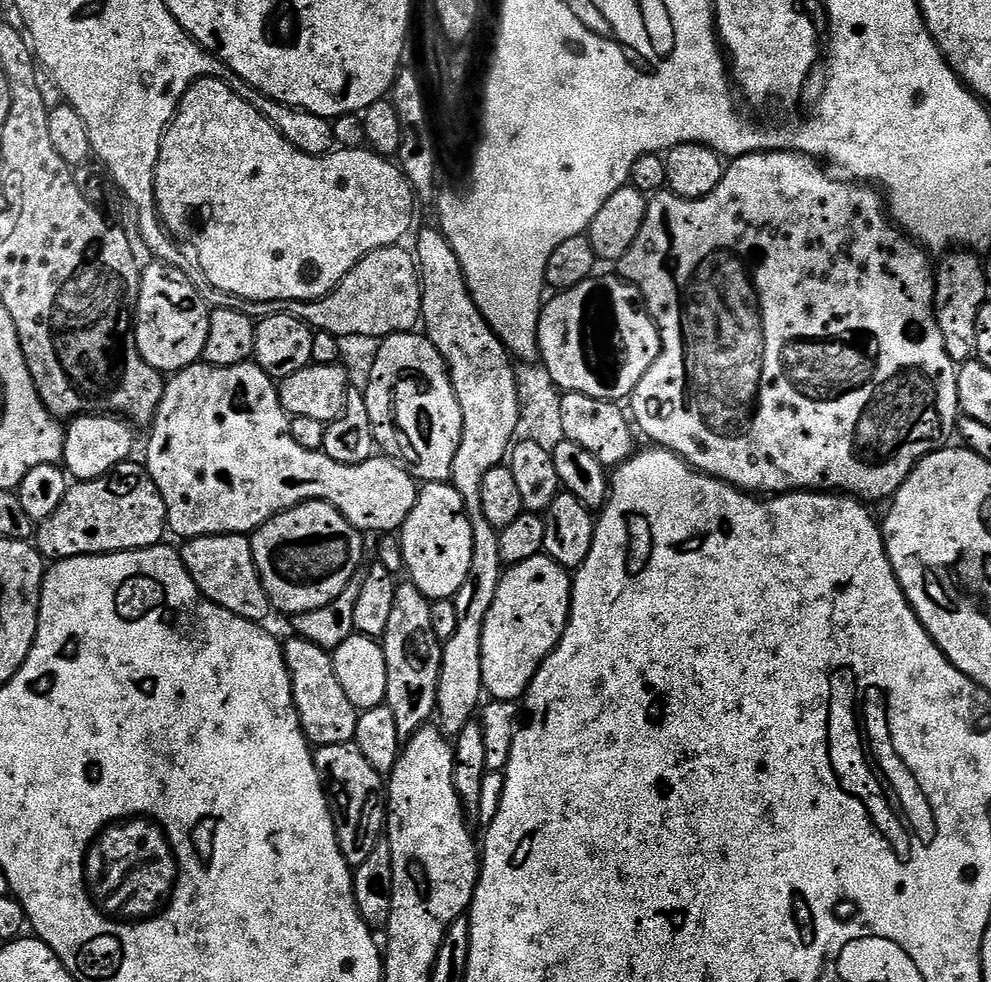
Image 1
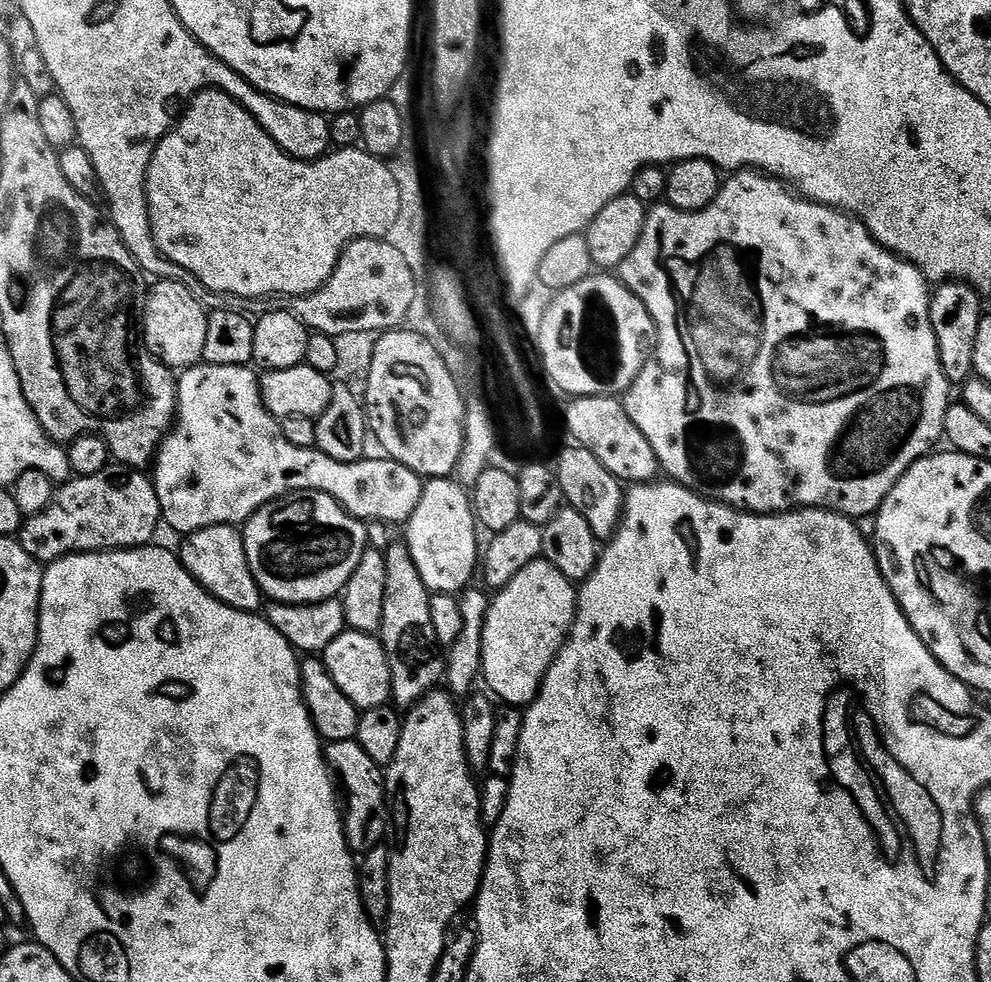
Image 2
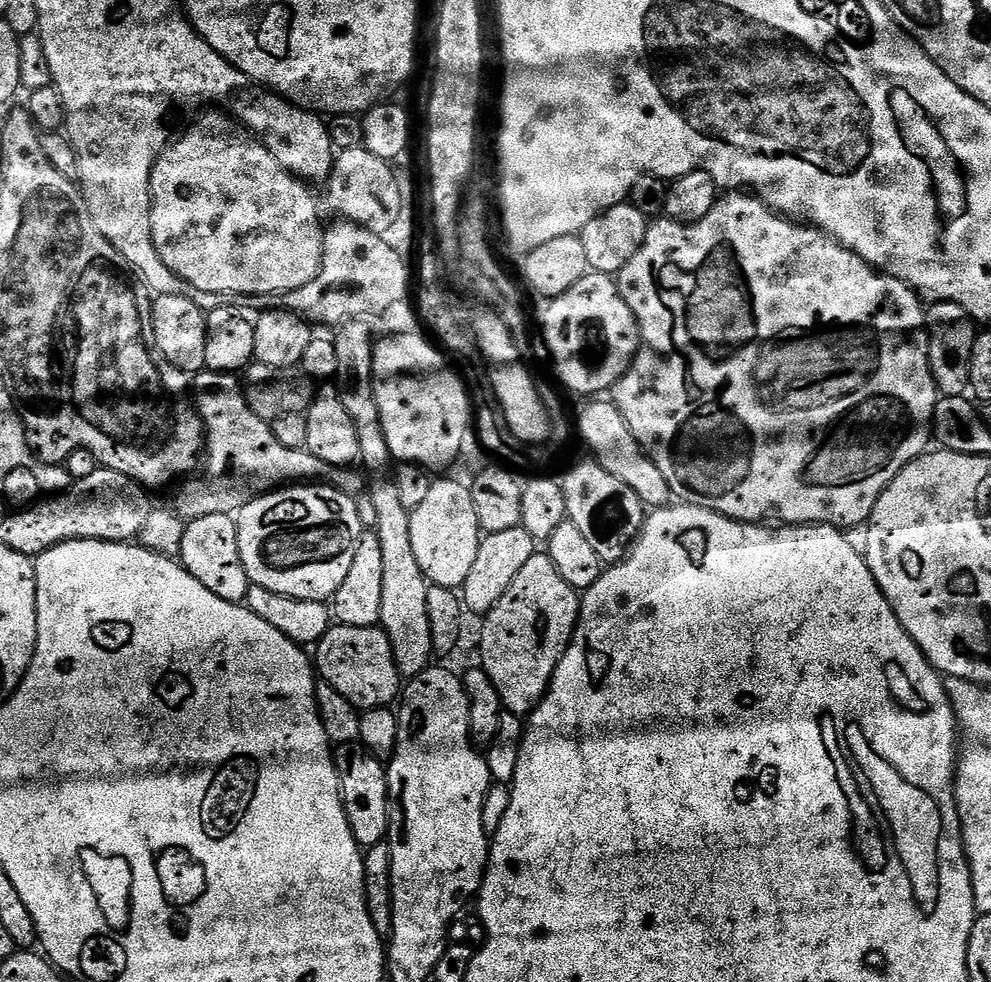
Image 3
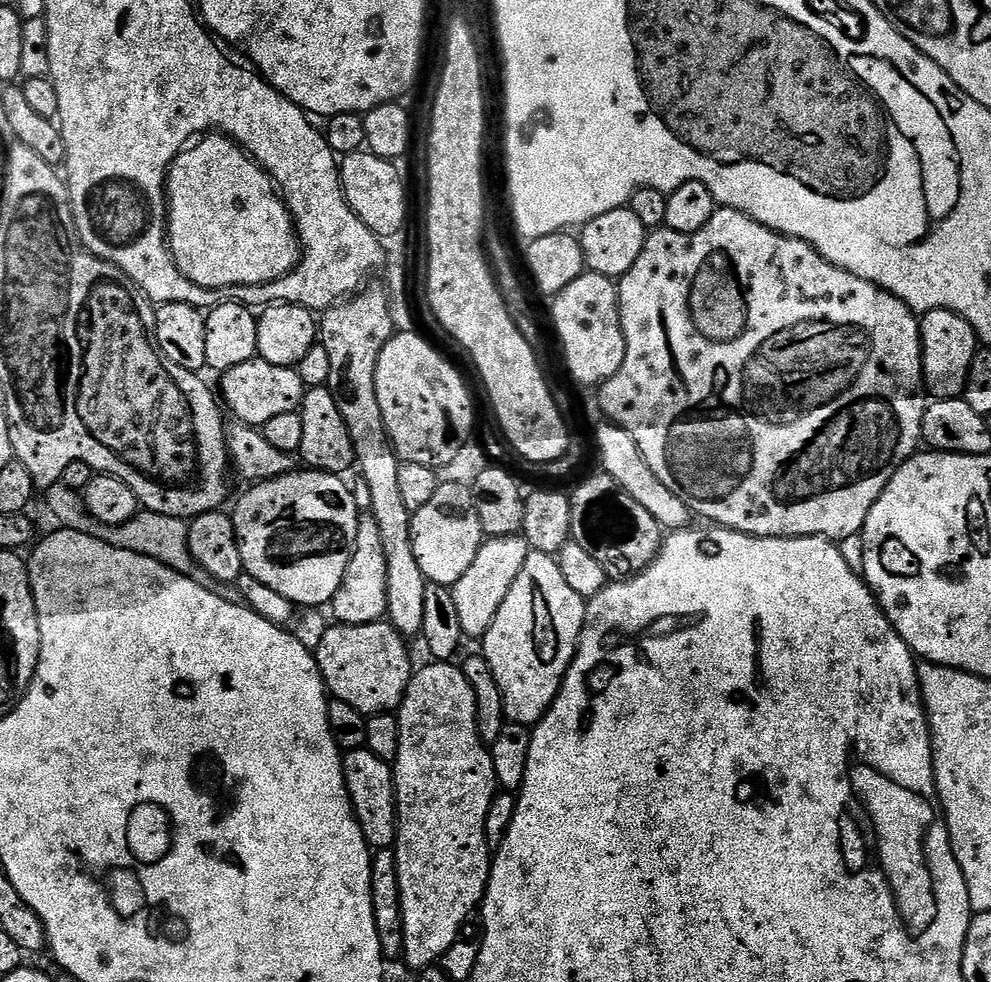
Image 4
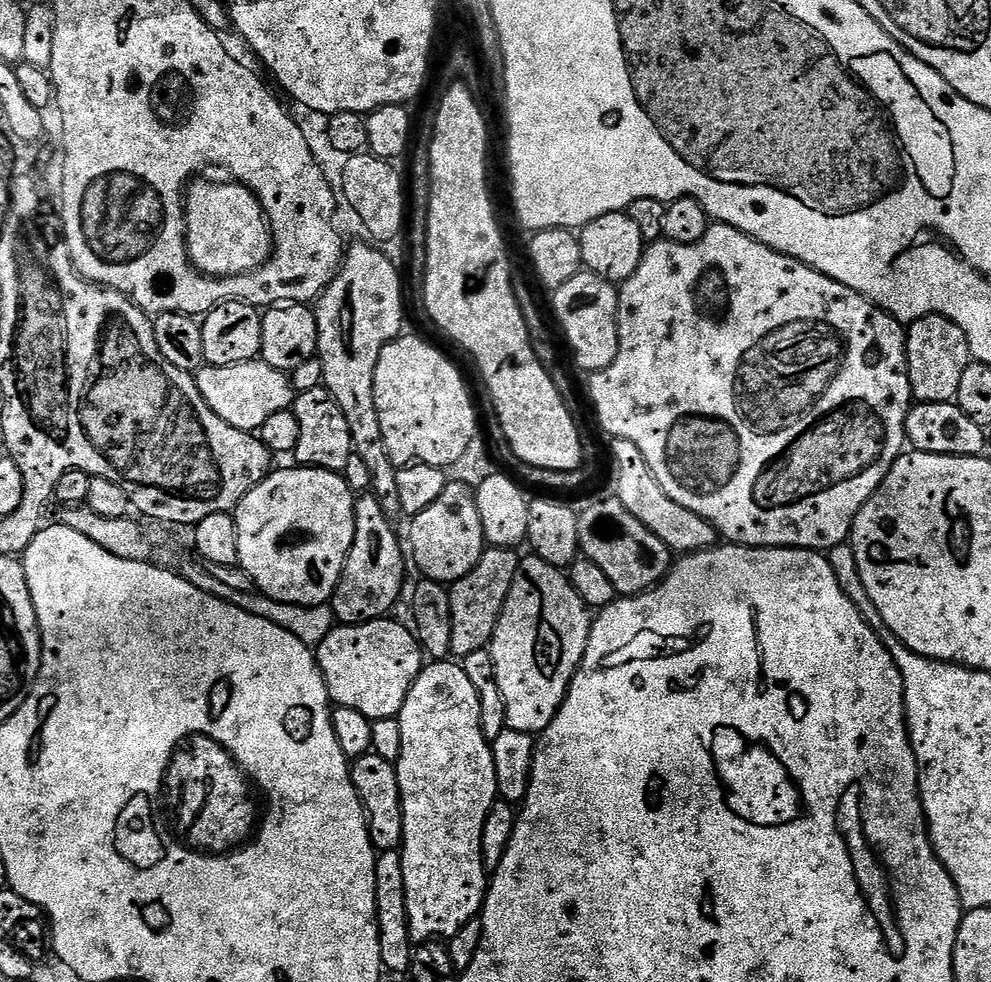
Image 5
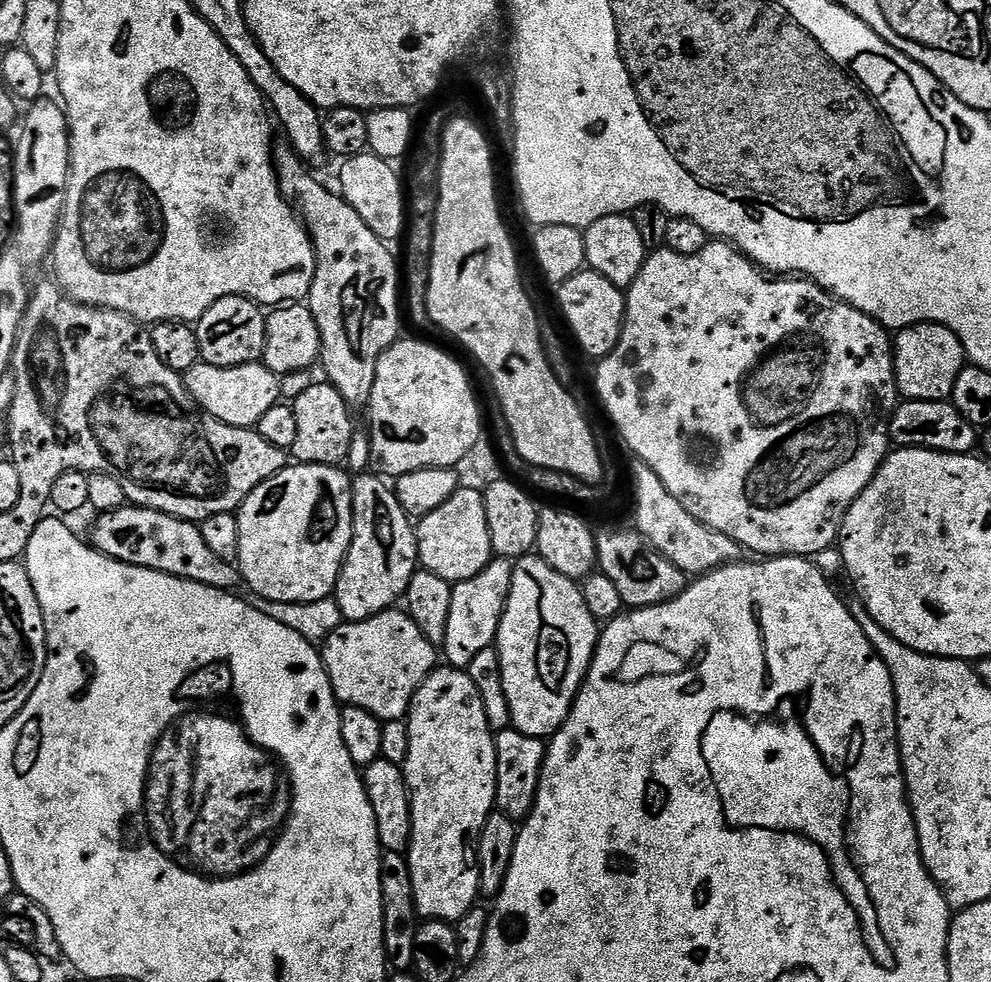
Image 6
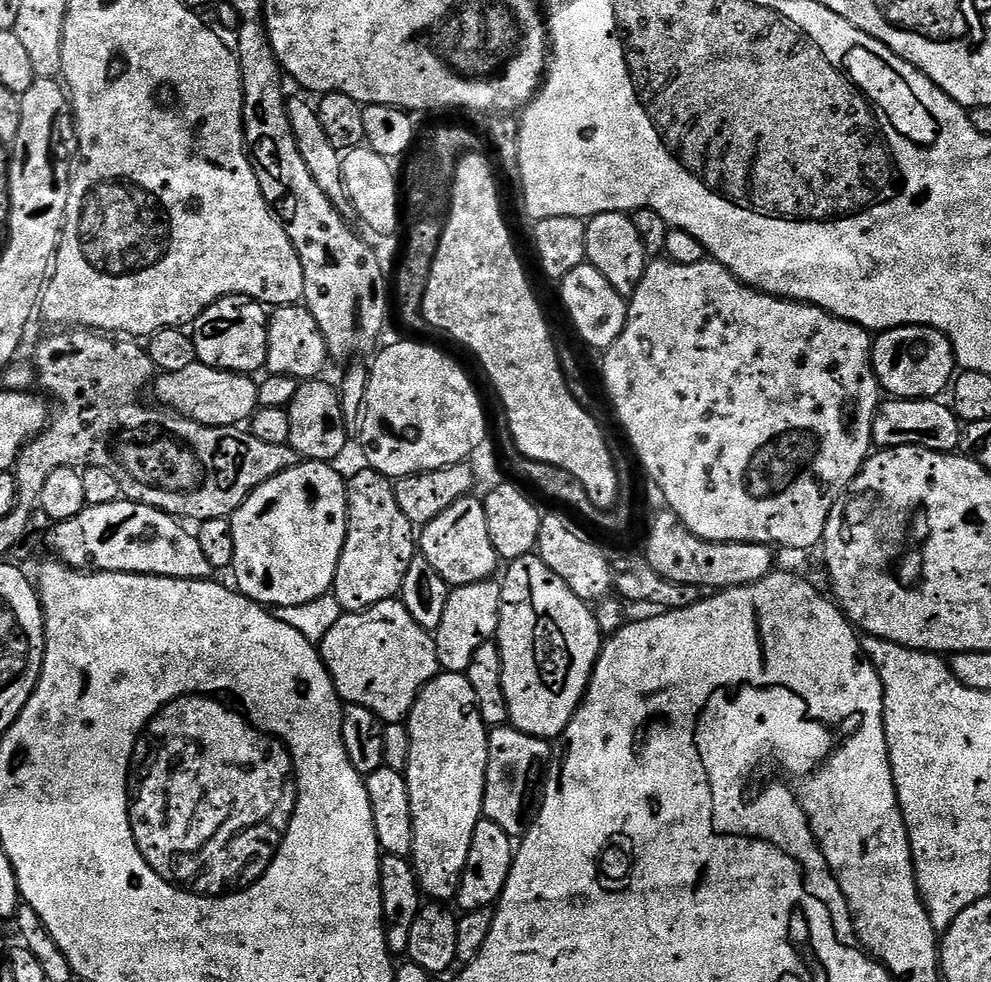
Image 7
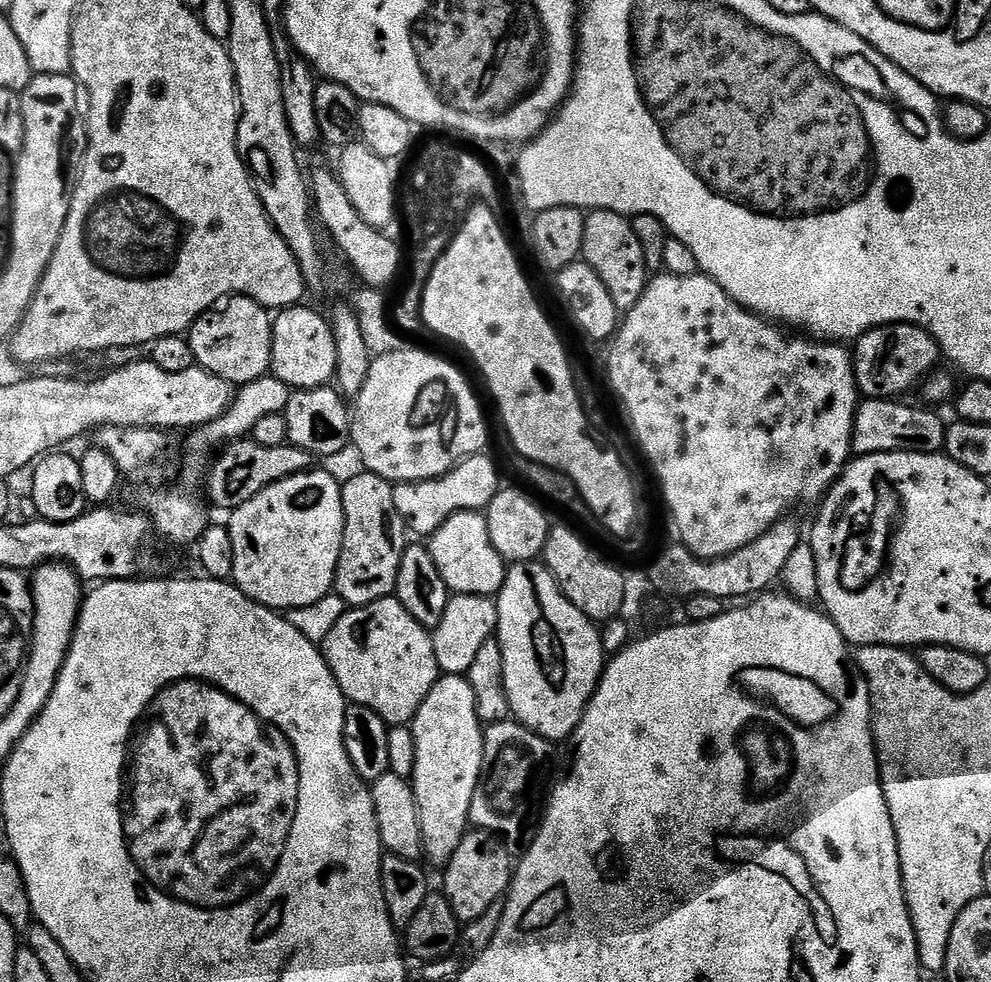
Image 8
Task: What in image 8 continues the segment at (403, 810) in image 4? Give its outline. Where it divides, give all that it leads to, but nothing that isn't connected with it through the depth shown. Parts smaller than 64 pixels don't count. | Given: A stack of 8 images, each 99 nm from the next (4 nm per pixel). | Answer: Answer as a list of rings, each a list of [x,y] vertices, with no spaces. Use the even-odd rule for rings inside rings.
[[[441,675],[434,690],[426,694],[426,702],[418,710],[411,725],[416,747],[416,765],[410,781],[420,815],[420,833],[424,839],[423,855],[432,864],[447,865],[448,860],[458,850],[464,833],[469,831],[470,802],[474,802],[474,790],[480,781],[480,771],[484,761],[484,728],[476,713],[474,690],[464,676]]]

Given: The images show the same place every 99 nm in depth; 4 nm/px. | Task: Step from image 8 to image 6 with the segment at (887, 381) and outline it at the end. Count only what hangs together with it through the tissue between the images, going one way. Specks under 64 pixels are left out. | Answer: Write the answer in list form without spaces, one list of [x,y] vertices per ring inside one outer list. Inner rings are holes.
[[[912,324],[908,328],[901,328],[895,333],[892,345],[892,372],[896,375],[896,390],[904,400],[948,400],[954,390],[954,382],[958,382],[958,374],[966,367],[966,357],[964,355],[964,343],[950,330],[941,324]]]

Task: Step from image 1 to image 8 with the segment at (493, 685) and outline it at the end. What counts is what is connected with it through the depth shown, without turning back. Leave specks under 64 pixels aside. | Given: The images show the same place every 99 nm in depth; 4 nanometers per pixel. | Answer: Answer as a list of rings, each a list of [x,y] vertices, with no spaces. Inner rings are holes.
[[[540,562],[513,564],[504,573],[504,584],[499,590],[502,600],[502,666],[506,694],[510,698],[512,716],[525,728],[546,740],[567,741],[580,725],[592,695],[600,685],[606,667],[606,653],[600,641],[600,628],[589,616],[582,614],[558,586],[558,582]]]

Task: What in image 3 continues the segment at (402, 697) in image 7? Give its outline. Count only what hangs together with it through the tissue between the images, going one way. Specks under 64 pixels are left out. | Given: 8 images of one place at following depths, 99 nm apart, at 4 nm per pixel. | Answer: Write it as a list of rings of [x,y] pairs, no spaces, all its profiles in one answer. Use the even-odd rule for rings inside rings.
[[[336,624],[329,628],[315,645],[314,668],[323,683],[334,686],[346,702],[361,710],[395,705],[402,692],[402,677],[394,660],[390,638],[379,626],[359,628]]]

